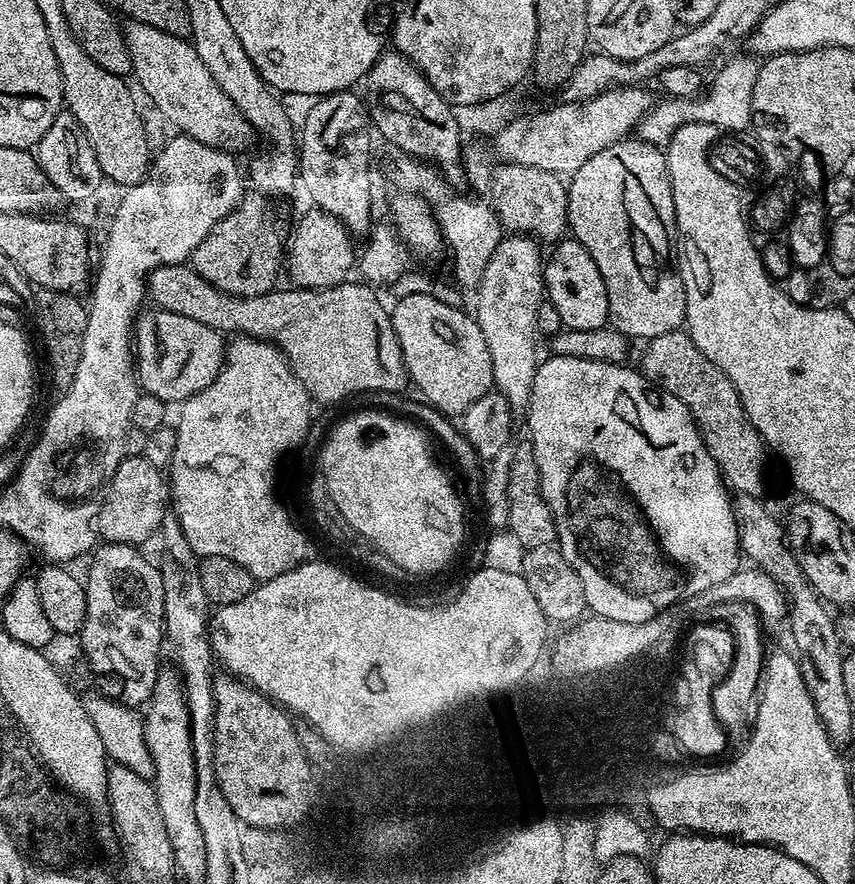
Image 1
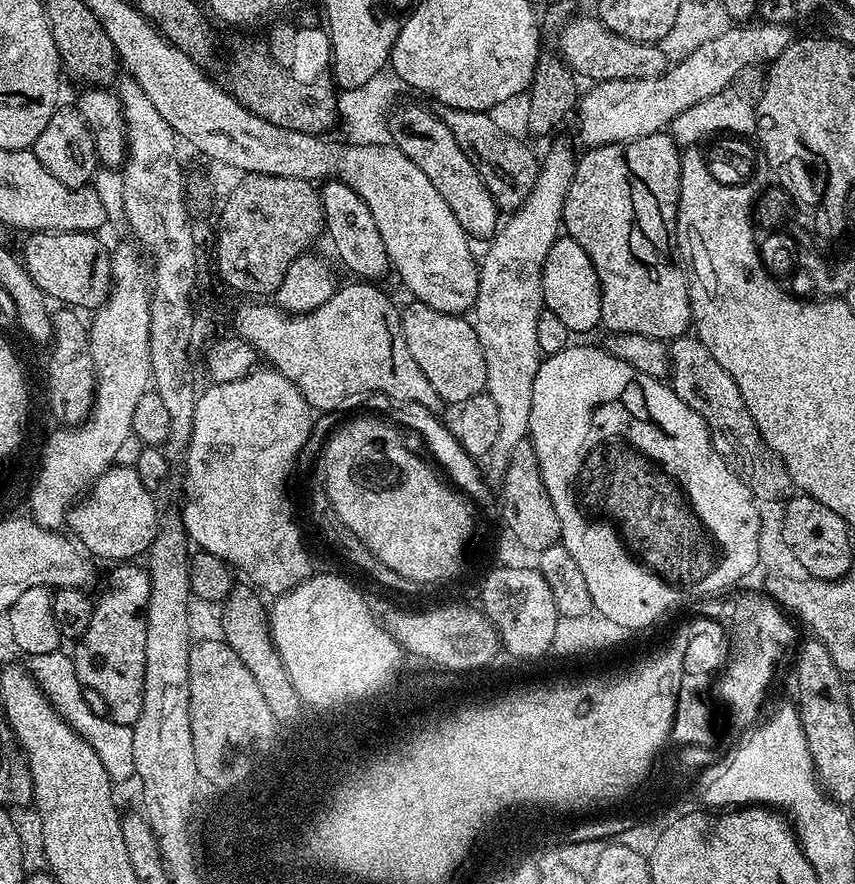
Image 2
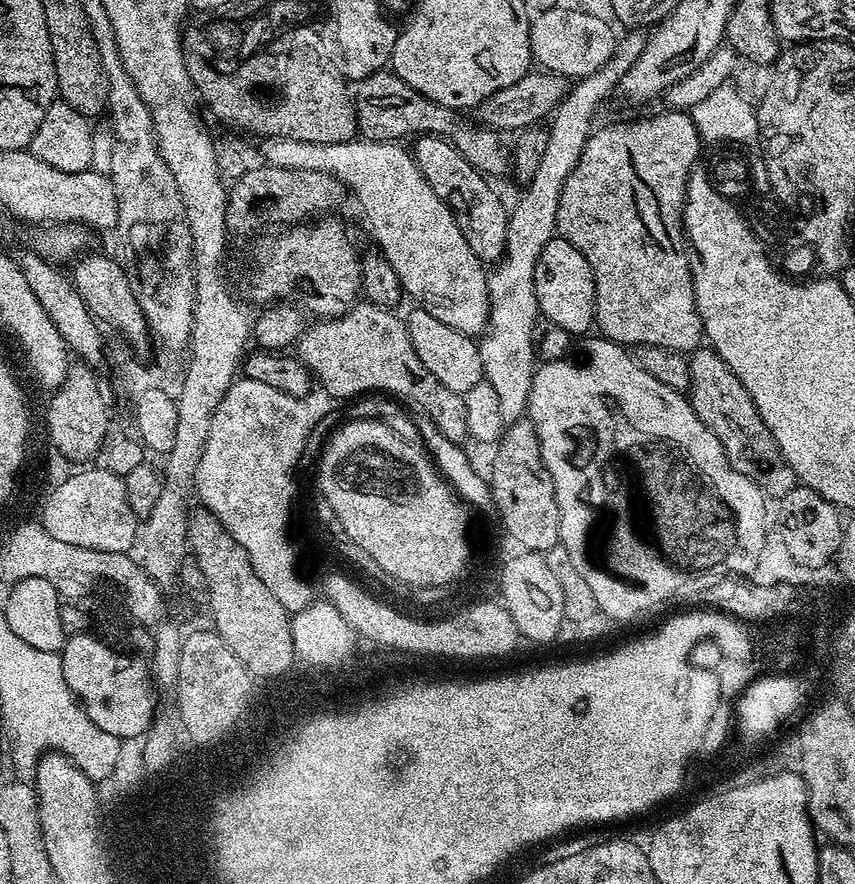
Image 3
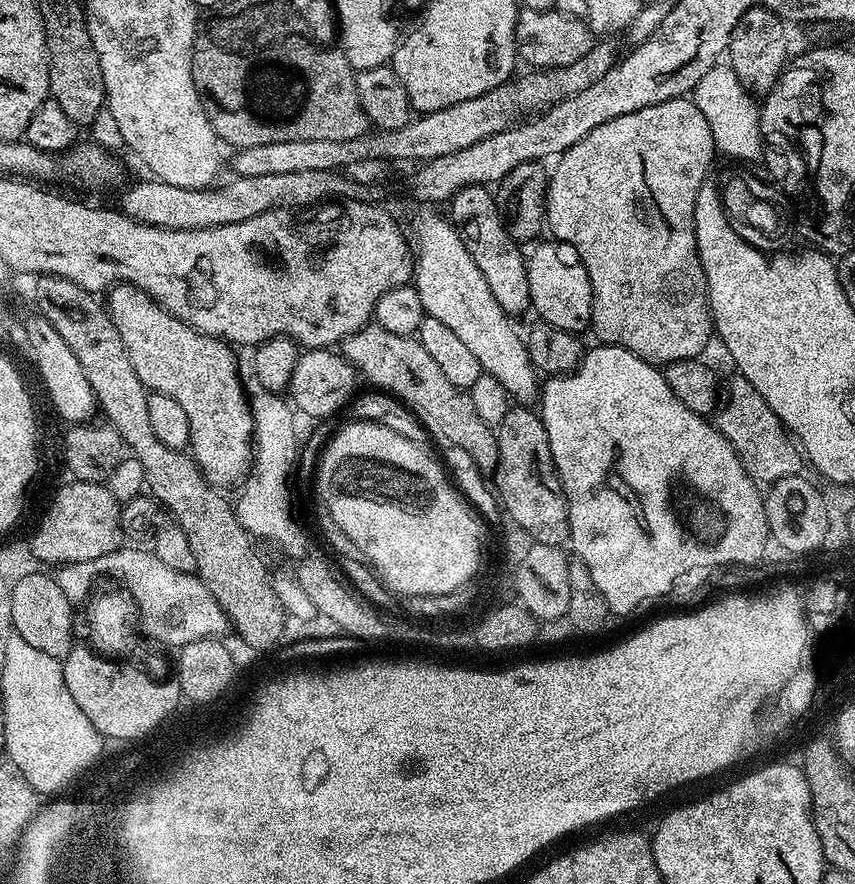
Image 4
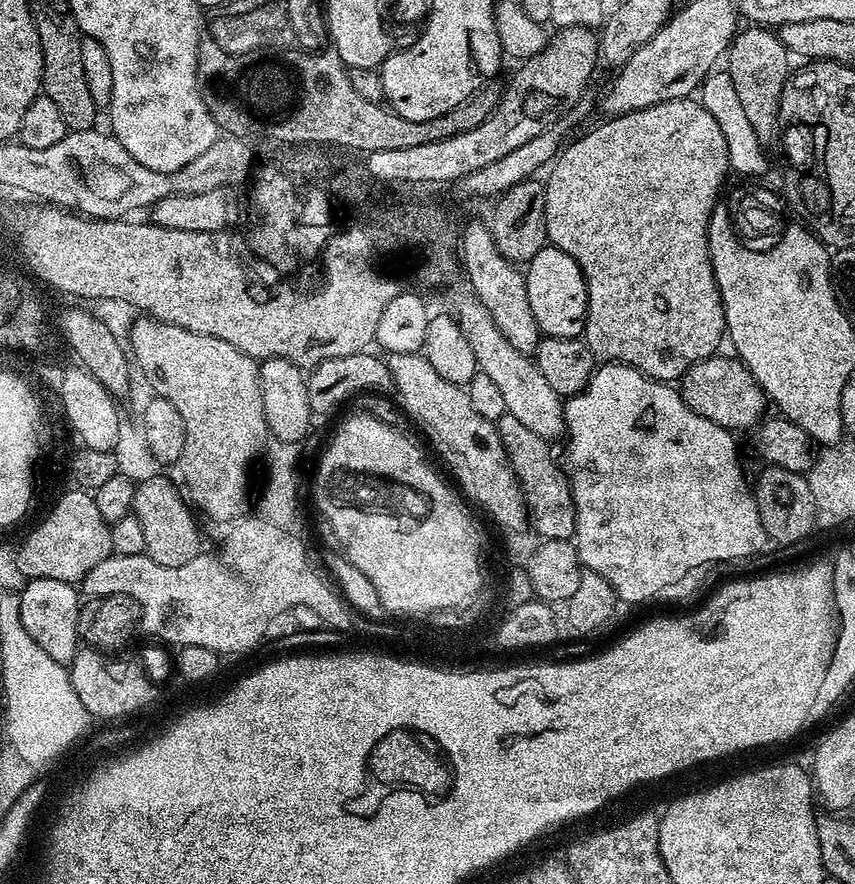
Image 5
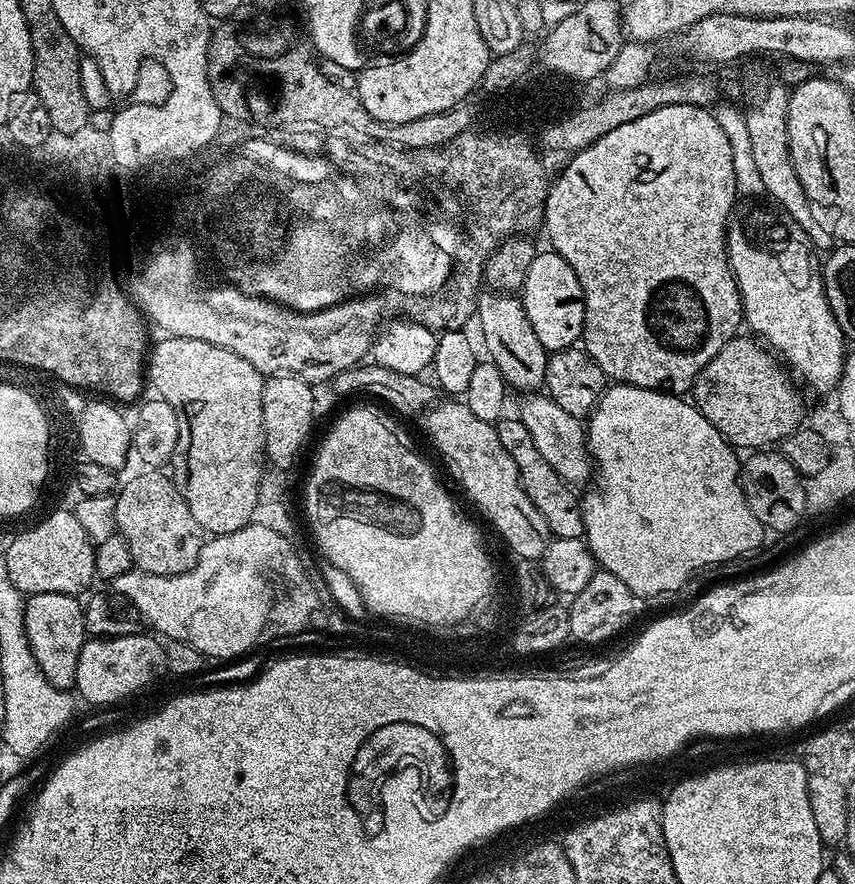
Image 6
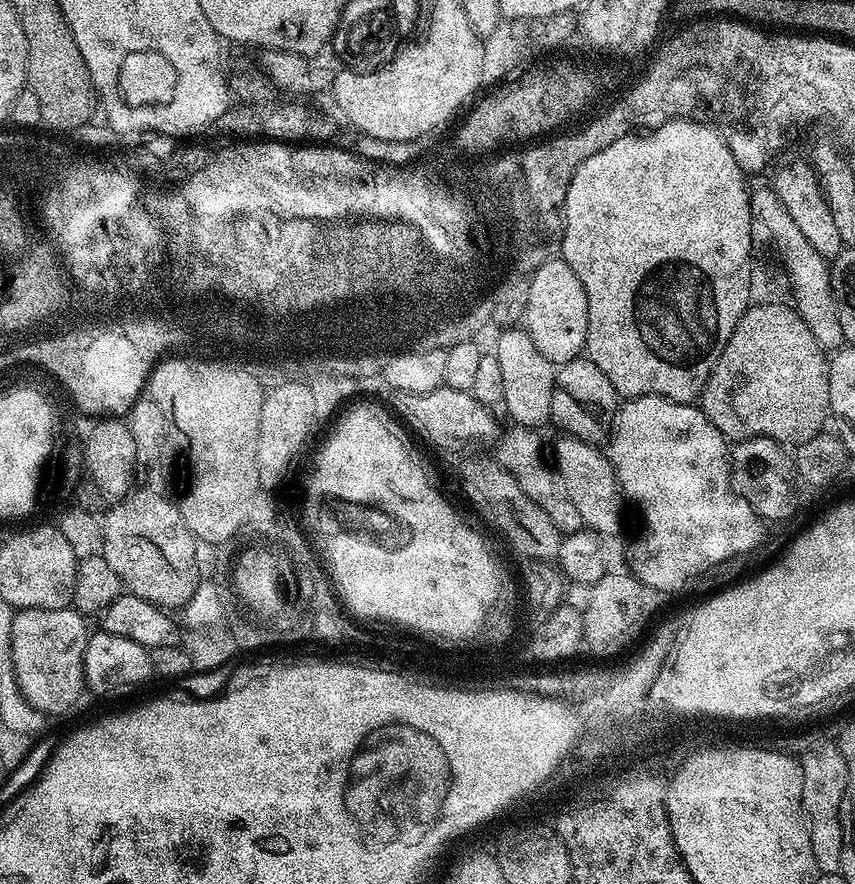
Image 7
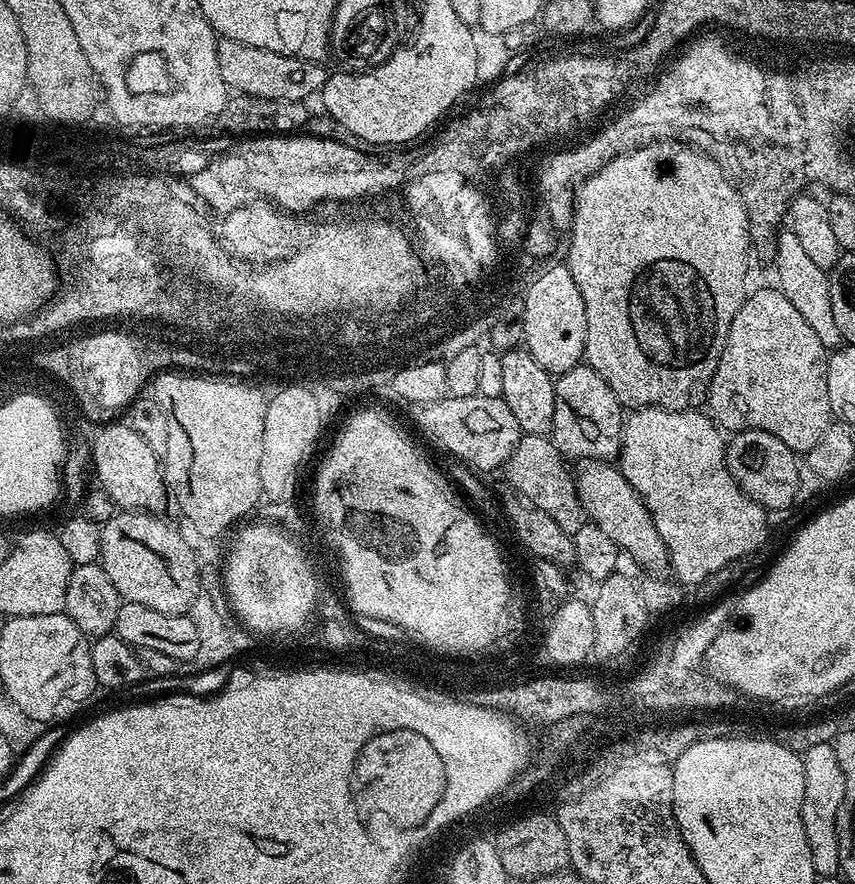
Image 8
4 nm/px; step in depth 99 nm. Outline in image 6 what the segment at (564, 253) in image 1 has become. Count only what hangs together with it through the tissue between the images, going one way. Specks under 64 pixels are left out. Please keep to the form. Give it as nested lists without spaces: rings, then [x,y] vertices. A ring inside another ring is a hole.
[[[551,250],[537,251],[530,270],[526,270],[522,299],[526,318],[538,334],[538,342],[549,353],[571,348],[584,335],[584,295],[578,282],[578,274],[570,270],[570,262]]]

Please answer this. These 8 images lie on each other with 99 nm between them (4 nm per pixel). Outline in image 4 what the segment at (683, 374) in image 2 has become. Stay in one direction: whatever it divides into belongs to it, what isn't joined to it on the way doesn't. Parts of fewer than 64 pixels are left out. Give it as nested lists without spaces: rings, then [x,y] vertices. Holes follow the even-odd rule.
[[[732,374],[729,378],[728,389],[722,392],[722,403],[715,409],[714,423],[730,446],[734,446],[746,474],[757,485],[771,486],[782,478],[801,475],[800,467],[805,467],[806,460],[795,439],[744,376]]]

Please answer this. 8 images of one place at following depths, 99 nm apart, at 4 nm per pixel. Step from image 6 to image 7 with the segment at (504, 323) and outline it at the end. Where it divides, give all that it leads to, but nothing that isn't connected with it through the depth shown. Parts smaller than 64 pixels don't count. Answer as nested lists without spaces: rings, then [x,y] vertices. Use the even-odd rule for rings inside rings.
[[[523,327],[508,328],[497,338],[494,355],[502,369],[502,408],[513,416],[511,419],[515,423],[524,424],[528,428],[539,429],[540,424],[549,423],[556,385],[556,368],[539,352],[538,346],[534,346],[534,338],[530,338],[530,334]]]

